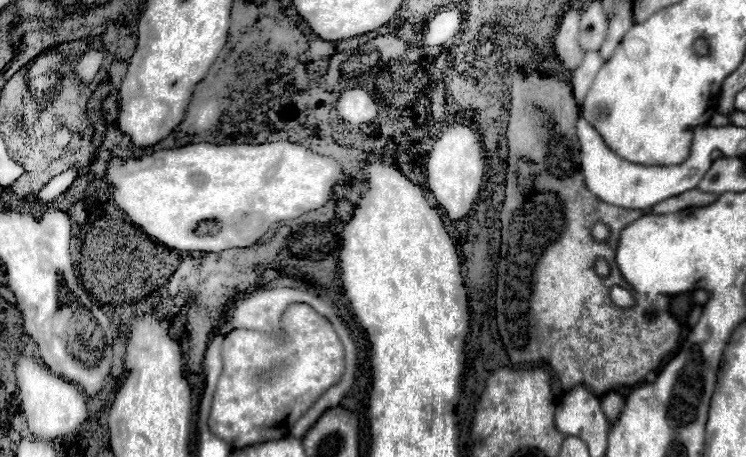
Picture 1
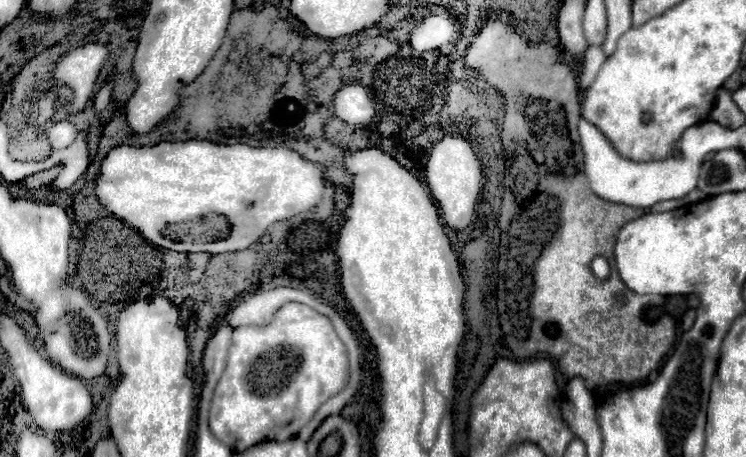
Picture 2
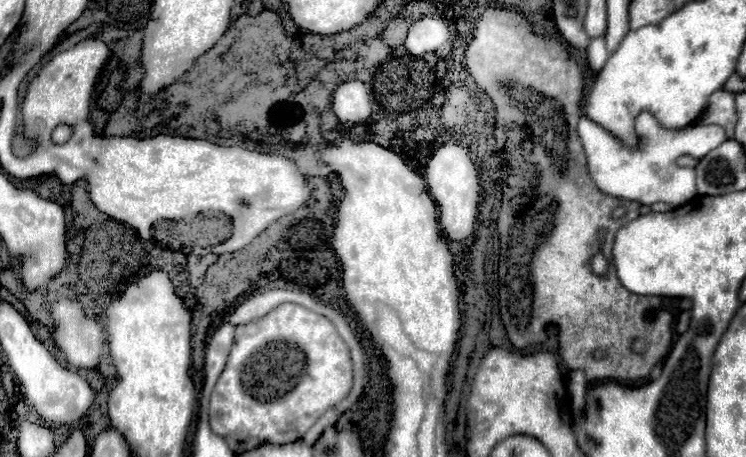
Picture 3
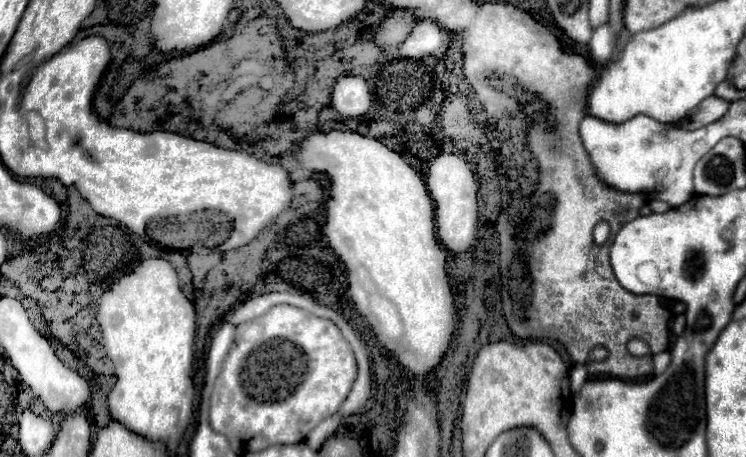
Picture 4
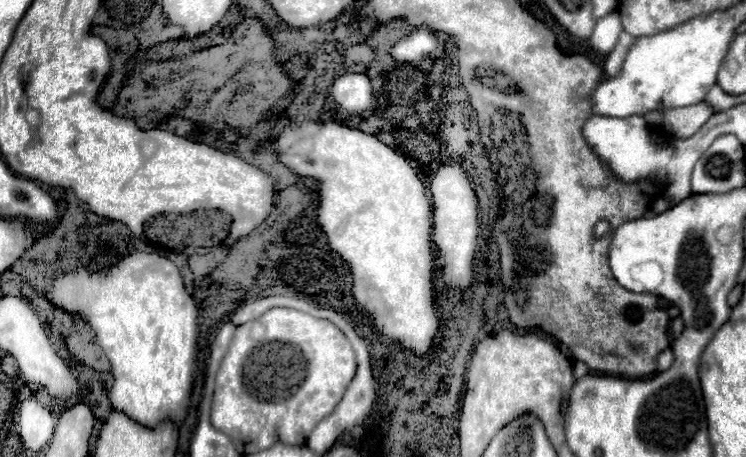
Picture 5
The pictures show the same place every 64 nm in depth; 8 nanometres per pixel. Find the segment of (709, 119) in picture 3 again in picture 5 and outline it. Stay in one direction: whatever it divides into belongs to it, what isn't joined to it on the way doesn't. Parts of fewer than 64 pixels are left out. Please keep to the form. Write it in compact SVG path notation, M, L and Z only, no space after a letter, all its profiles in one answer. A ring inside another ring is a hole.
M704 102L690 108L662 112L664 126L670 132L674 132L678 138L690 138L710 116L712 116L712 110Z

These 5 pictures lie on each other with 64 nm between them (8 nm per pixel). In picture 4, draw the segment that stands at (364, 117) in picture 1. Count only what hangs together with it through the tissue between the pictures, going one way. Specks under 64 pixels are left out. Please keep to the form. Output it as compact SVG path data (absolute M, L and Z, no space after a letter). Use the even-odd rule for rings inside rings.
M362 76L338 78L332 86L332 108L342 114L342 118L360 118L368 114L372 104L372 90Z

